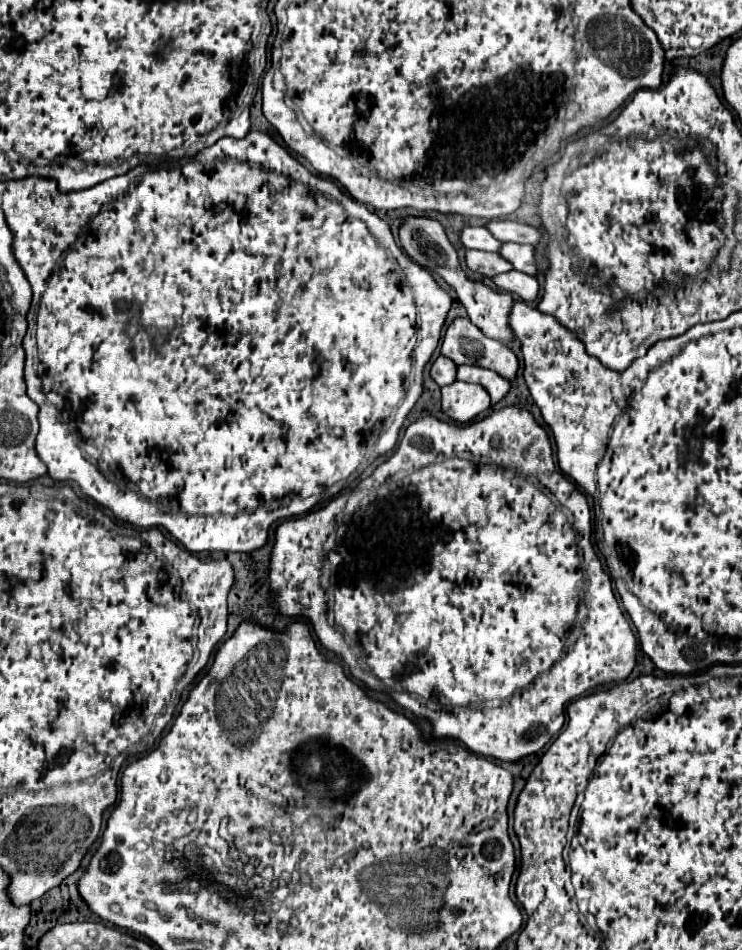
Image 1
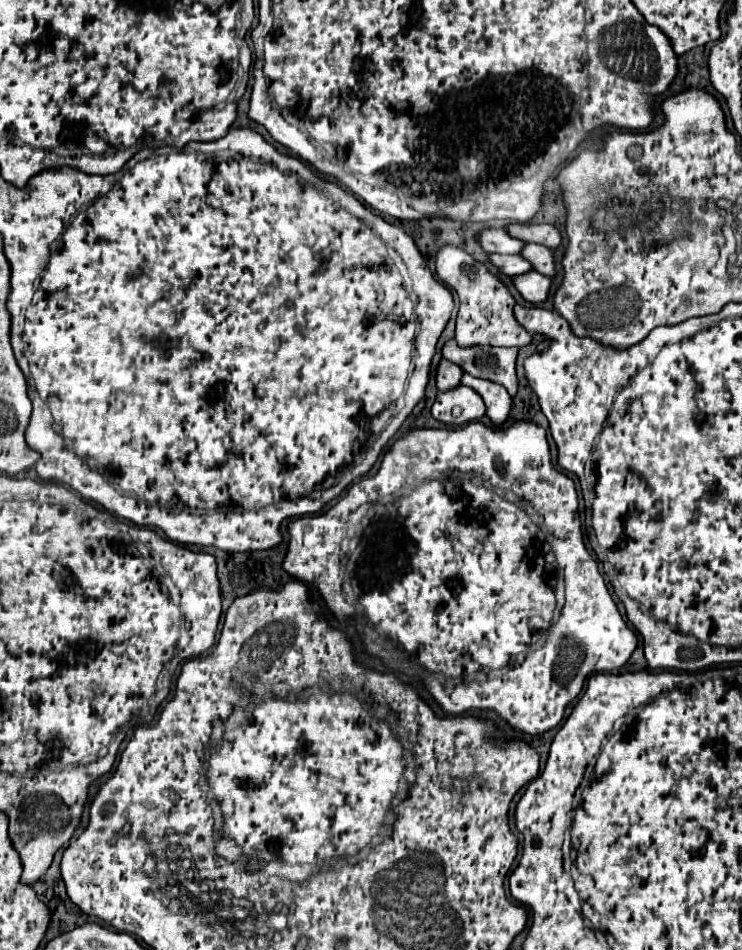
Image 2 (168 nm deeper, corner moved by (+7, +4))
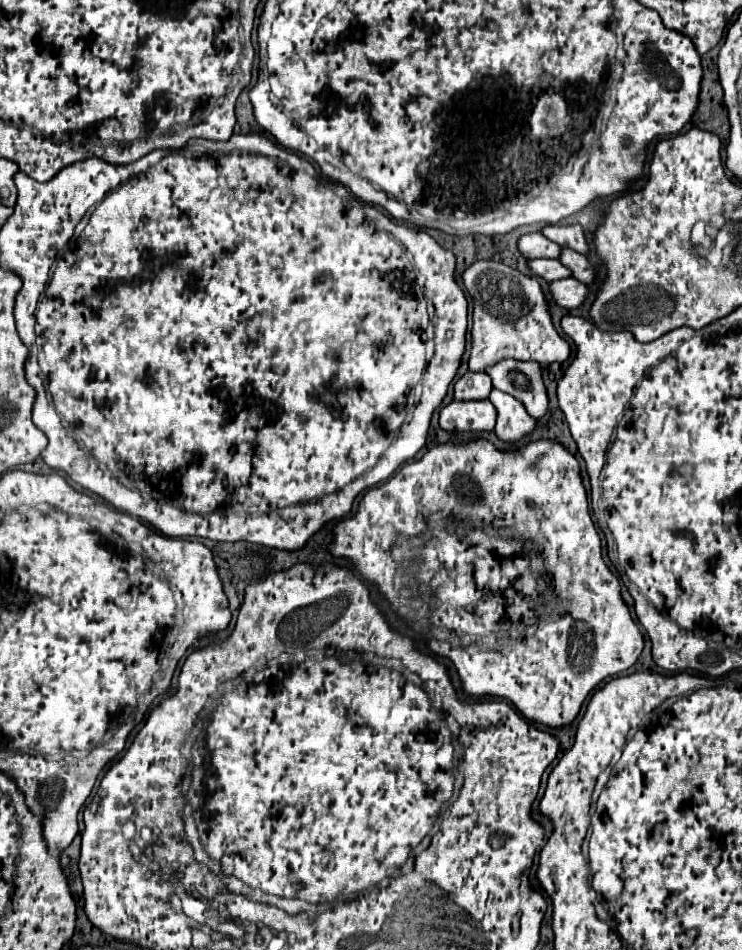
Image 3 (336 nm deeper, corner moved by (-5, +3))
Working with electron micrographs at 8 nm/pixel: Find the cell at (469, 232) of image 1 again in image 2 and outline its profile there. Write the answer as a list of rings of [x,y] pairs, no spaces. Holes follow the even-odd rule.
[[[484,229],[478,233],[478,243],[486,253],[520,253],[524,241],[512,239],[504,229]]]

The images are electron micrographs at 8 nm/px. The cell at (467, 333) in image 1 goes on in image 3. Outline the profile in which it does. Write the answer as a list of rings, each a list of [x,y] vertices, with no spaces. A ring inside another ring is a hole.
[[[502,360],[498,362],[494,368],[488,368],[486,374],[492,378],[494,388],[500,392],[506,392],[510,396],[514,396],[516,400],[520,400],[526,408],[526,412],[532,418],[542,418],[548,412],[548,394],[546,394],[546,386],[542,380],[542,366],[538,362],[516,362],[516,360]]]

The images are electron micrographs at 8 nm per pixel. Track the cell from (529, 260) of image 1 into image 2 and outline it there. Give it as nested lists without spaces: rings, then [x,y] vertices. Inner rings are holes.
[[[526,243],[526,249],[522,249],[520,253],[522,257],[526,257],[528,261],[532,261],[534,271],[552,277],[554,275],[554,259],[552,259],[552,251],[544,245],[536,245],[536,243]]]

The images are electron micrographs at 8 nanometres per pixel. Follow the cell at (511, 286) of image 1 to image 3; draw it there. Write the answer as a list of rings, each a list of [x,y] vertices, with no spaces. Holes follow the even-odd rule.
[[[566,278],[566,280],[556,280],[550,284],[550,290],[552,290],[552,298],[554,302],[558,302],[560,306],[564,308],[580,308],[586,298],[588,298],[588,292],[590,288],[582,282],[578,282],[576,278]]]

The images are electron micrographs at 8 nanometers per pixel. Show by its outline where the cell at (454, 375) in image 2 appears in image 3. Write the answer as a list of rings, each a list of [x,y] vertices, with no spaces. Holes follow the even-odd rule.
[[[466,372],[454,386],[456,400],[486,400],[490,396],[492,382],[484,372]]]

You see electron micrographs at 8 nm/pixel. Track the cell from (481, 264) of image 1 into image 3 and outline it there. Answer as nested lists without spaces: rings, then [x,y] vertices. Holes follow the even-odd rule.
[[[528,260],[528,266],[534,270],[534,274],[542,276],[548,282],[570,278],[570,270],[562,266],[560,260]]]

